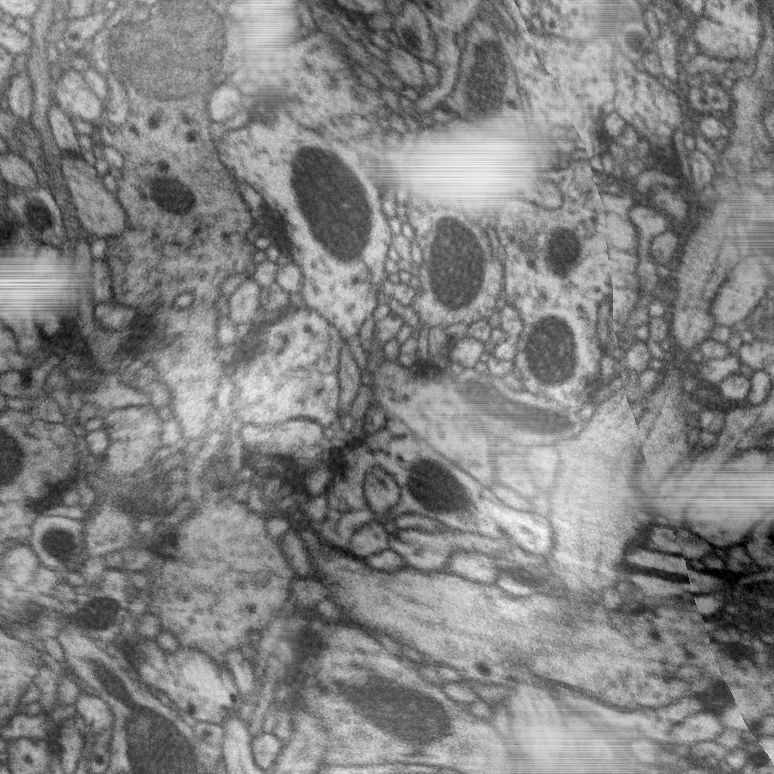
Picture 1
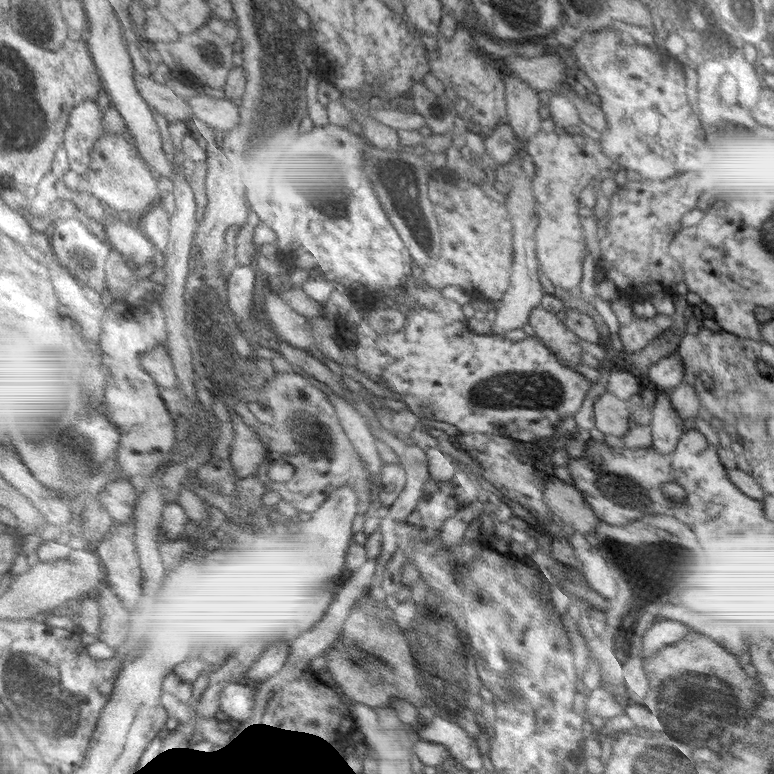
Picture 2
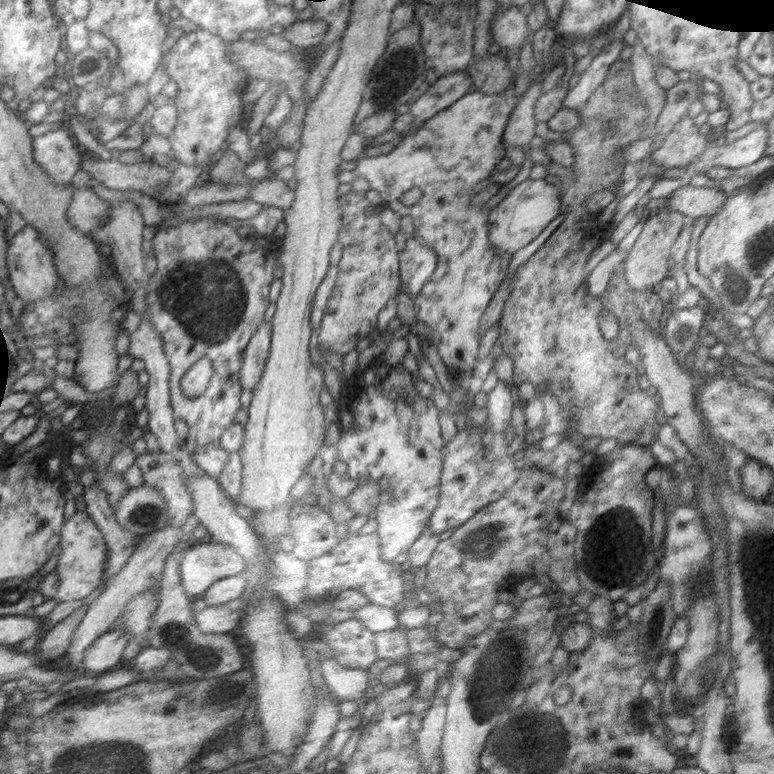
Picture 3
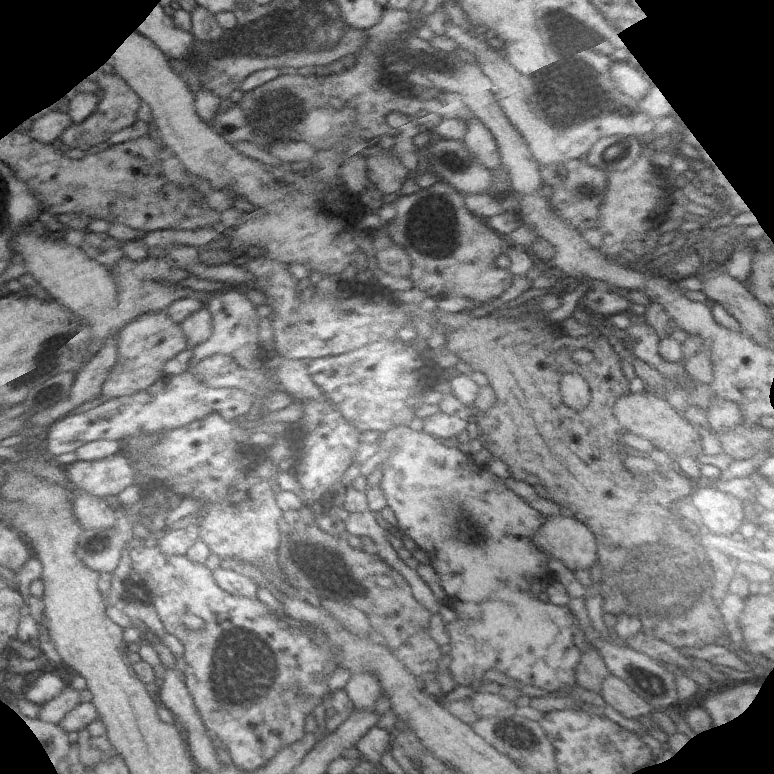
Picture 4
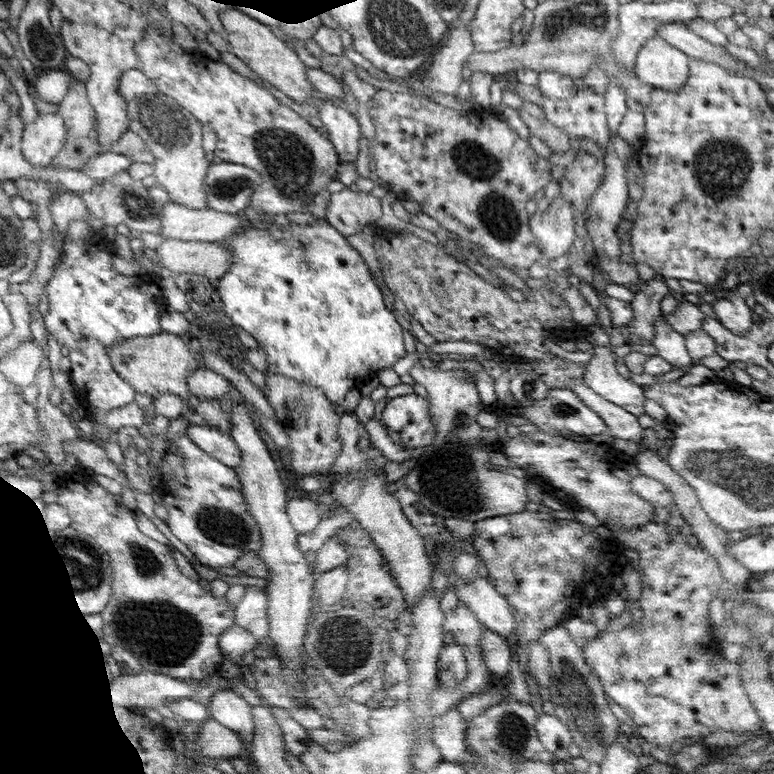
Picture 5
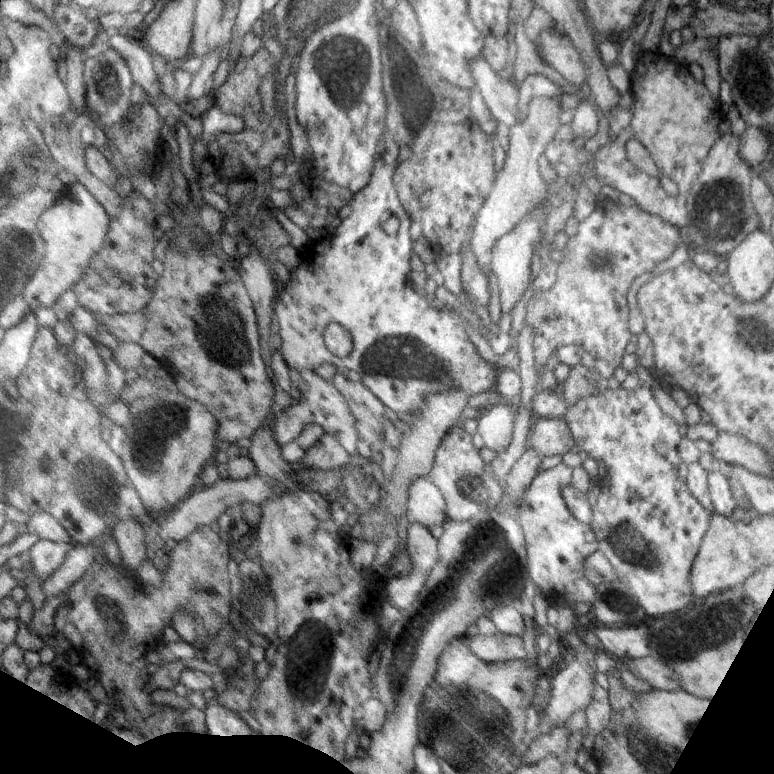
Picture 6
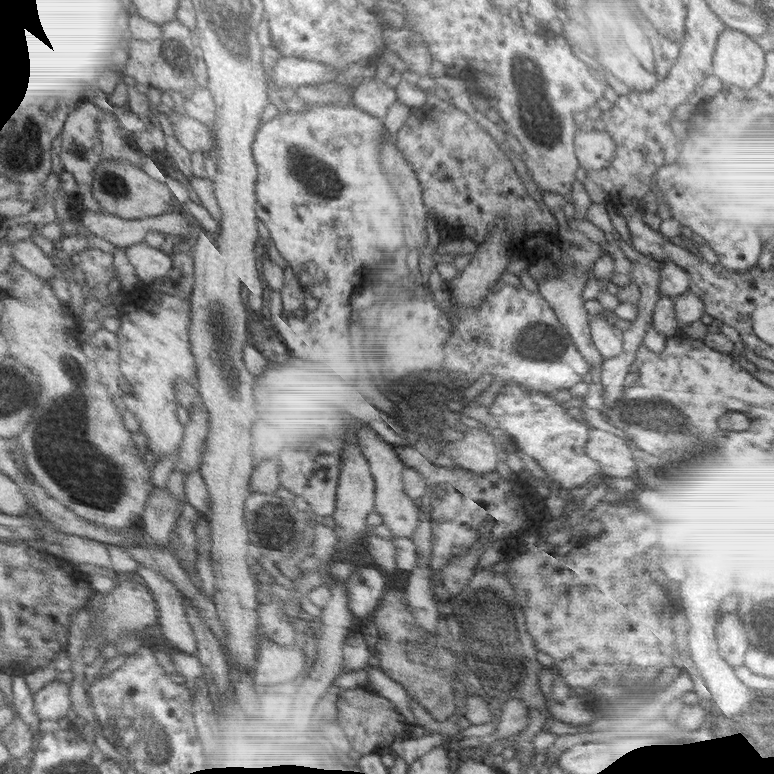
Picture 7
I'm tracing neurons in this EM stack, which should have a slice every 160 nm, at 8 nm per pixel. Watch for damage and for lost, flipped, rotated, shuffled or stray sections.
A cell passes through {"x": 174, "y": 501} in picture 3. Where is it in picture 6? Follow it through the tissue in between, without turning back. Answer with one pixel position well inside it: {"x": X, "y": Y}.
{"x": 548, "y": 437}

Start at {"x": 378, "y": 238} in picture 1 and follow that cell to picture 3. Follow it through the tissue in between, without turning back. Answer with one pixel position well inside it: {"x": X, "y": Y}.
{"x": 456, "y": 152}

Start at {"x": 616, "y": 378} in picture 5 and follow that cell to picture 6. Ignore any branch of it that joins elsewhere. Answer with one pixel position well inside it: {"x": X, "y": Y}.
{"x": 494, "y": 424}

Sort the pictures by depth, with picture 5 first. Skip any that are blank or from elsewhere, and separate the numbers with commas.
5, 7, 2, 6, 3, 4, 1

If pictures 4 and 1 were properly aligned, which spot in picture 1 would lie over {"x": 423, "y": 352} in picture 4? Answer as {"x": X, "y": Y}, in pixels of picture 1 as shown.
{"x": 248, "y": 378}

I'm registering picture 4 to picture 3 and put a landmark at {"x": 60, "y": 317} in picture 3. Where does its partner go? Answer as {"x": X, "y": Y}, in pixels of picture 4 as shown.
{"x": 126, "y": 764}

